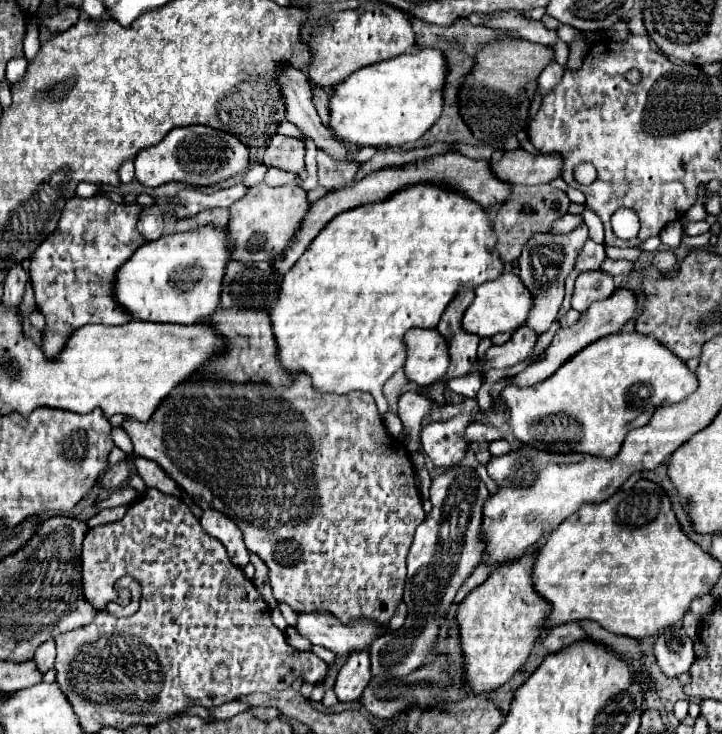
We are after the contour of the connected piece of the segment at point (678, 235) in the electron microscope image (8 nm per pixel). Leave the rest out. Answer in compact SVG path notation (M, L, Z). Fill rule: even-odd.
M680 221L666 225L666 227L660 231L660 239L662 239L662 243L664 243L666 247L670 247L670 249L678 247L678 245L680 245L680 239L682 239L682 225L680 225Z

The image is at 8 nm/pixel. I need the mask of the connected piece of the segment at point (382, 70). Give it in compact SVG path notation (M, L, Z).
M420 49L418 53L398 55L388 61L380 61L358 69L342 83L336 85L330 99L330 125L332 129L350 143L372 145L372 147L402 147L418 141L442 115L444 111L444 85L448 77L448 59L440 49Z

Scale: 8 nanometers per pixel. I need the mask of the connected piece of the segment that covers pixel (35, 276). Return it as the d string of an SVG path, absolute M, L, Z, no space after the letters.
M94 195L90 199L72 197L66 201L58 227L50 233L36 249L30 259L30 279L36 293L36 307L46 317L46 329L42 333L42 351L48 359L58 357L64 345L72 337L72 333L88 323L102 323L102 325L124 325L130 323L130 315L122 309L114 295L114 279L118 269L132 257L132 253L146 243L146 239L138 233L136 223L142 215L144 207L138 203L112 203L104 199L104 195Z

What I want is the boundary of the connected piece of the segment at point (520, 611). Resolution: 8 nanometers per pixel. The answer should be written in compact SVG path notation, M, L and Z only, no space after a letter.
M538 547L534 553L524 553L524 557L520 557L520 561L516 561L516 565L502 565L500 569L494 569L490 573L490 577L482 585L472 589L458 607L462 651L466 657L466 681L468 681L468 687L474 691L482 693L482 691L498 689L500 685L508 683L514 677L514 673L526 663L534 643L546 629L544 621L548 619L552 609L550 609L548 601L544 601L540 595L536 595L534 585L532 585L532 565L536 561L536 553L538 553Z

